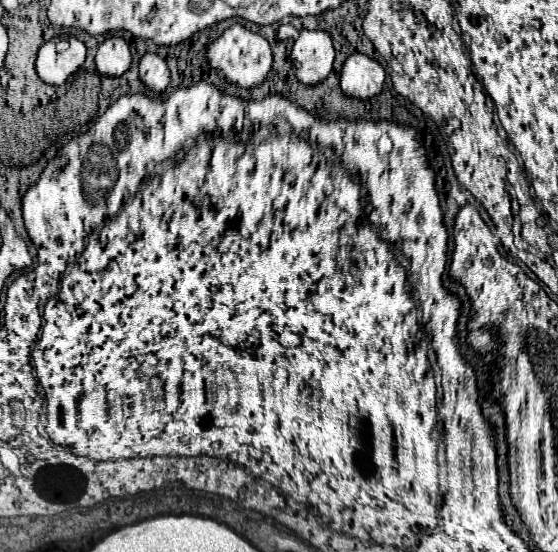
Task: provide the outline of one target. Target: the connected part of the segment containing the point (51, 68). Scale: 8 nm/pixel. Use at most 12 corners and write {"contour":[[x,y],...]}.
{"contour":[[55,38],[39,48],[35,62],[43,82],[63,84],[85,62],[85,44]]}

